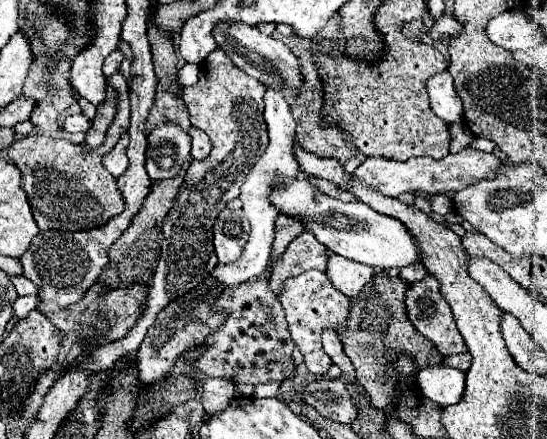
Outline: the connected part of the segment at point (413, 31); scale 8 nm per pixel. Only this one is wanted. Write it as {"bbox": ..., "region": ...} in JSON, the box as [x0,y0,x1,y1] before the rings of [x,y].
{"bbox":[402,21,424,41],"region":[[[410,21],[410,23],[406,23],[404,29],[402,29],[402,33],[404,33],[406,37],[416,39],[416,41],[420,41],[420,33],[422,33],[422,31],[424,31],[422,21]]]}

